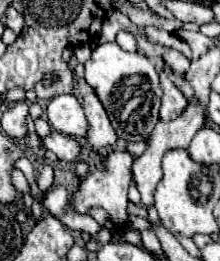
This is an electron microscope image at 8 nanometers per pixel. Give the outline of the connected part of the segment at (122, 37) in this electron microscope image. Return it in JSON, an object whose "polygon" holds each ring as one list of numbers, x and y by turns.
{"polygon":[[120,31,116,35,116,43,124,49,124,51,136,51,136,39,132,33,126,33,126,31]]}

